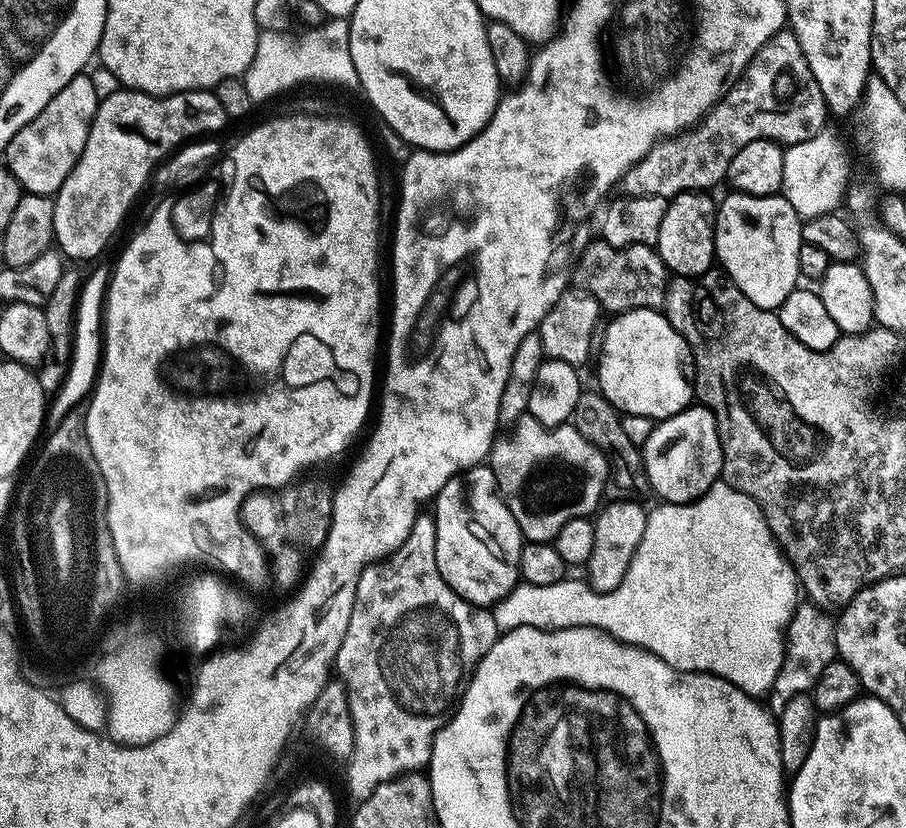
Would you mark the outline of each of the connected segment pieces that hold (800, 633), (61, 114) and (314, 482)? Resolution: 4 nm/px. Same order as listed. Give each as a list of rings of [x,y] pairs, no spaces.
[[[811,602],[797,603],[792,621],[788,623],[784,661],[770,693],[770,708],[773,713],[780,714],[795,696],[811,693],[812,687],[818,682],[818,674],[822,674],[822,670],[826,670],[826,666],[830,666],[830,662],[837,659],[836,626],[833,617],[828,616],[831,615],[825,609],[817,608]]]
[[[88,74],[70,78],[70,82],[42,106],[39,114],[10,138],[2,160],[25,193],[52,196],[62,182],[66,182],[70,170],[74,170],[78,158],[82,158],[82,150],[86,150],[86,138],[90,138],[90,126],[101,99],[101,93],[96,93],[96,84]]]
[[[320,478],[303,480],[295,483],[296,496],[284,496],[273,503],[269,497],[271,495],[261,490],[246,497],[240,505],[240,519],[244,528],[261,543],[269,558],[273,585],[288,593],[303,581],[308,564],[306,554],[323,547],[333,516],[333,484]]]

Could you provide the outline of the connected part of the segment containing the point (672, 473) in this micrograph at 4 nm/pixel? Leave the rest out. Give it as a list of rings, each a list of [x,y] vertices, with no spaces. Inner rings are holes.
[[[689,406],[670,418],[659,421],[642,447],[644,473],[648,476],[648,487],[660,495],[661,501],[670,504],[689,504],[697,500],[711,484],[721,479],[724,470],[724,455],[714,414],[703,406]]]

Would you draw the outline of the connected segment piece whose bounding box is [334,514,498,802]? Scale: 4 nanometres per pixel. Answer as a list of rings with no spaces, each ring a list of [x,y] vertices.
[[[428,514],[417,515],[414,526],[402,542],[383,560],[375,560],[372,564],[367,564],[360,571],[358,586],[356,587],[356,597],[354,598],[354,610],[350,614],[350,626],[346,626],[346,638],[342,638],[342,646],[338,650],[334,661],[335,671],[344,681],[348,690],[348,705],[352,715],[352,725],[354,726],[354,738],[356,746],[352,749],[348,764],[348,792],[353,796],[356,802],[370,798],[379,784],[384,784],[388,780],[393,780],[396,776],[405,774],[416,774],[421,770],[427,769],[432,763],[432,744],[436,740],[436,733],[439,732],[448,717],[452,715],[457,704],[460,703],[461,696],[468,689],[468,683],[472,680],[472,674],[475,672],[480,659],[494,646],[498,629],[496,620],[492,617],[491,611],[487,607],[471,604],[460,597],[456,591],[438,574],[438,562],[436,561],[436,517]]]

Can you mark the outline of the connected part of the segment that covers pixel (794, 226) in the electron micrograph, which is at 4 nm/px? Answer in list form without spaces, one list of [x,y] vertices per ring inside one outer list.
[[[735,190],[729,193],[724,201],[722,199],[719,201],[716,210],[716,260],[724,275],[732,279],[734,286],[738,286],[738,290],[742,290],[742,294],[746,294],[746,298],[750,298],[754,306],[779,310],[782,302],[790,298],[790,294],[802,280],[798,266],[798,250],[802,243],[800,239],[802,218],[783,194],[751,196]]]

